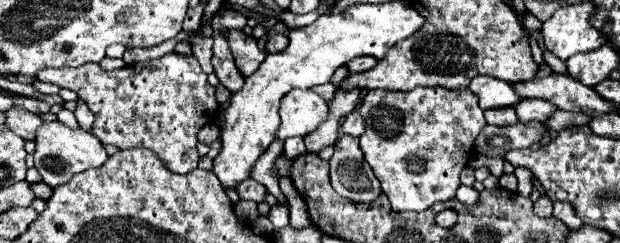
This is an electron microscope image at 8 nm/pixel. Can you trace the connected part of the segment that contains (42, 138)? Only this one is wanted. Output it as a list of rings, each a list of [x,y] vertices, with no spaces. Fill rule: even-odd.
[[[58,120],[44,122],[38,128],[34,168],[42,174],[42,180],[52,188],[68,182],[68,178],[78,172],[102,166],[106,162],[106,158],[108,158],[108,154],[104,150],[104,144],[96,136],[92,136],[90,132],[86,132],[82,128],[68,128]]]

